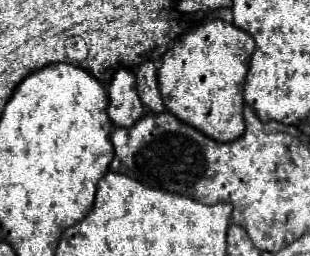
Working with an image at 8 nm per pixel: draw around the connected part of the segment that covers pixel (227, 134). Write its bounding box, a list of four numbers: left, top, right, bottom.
[158,19,254,141]

